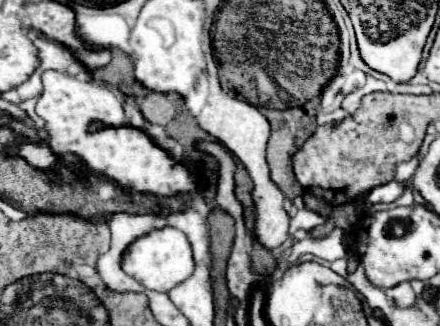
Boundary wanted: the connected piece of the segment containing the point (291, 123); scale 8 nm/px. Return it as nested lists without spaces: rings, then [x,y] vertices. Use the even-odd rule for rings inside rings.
[[[263,109],[263,115],[269,119],[271,123],[271,137],[269,137],[269,145],[267,145],[267,163],[271,167],[271,179],[283,189],[283,193],[293,199],[297,195],[303,195],[305,189],[299,185],[299,181],[295,179],[293,173],[293,155],[299,151],[299,147],[307,141],[307,137],[313,133],[315,129],[315,115],[309,109],[285,109],[285,111],[277,111],[277,109]]]

